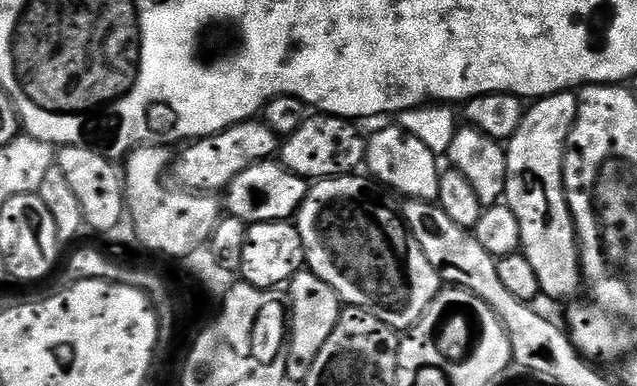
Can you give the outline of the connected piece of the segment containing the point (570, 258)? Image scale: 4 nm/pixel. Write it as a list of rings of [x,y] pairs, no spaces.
[[[573,92],[564,94],[548,94],[546,98],[538,98],[526,109],[525,114],[521,117],[521,126],[515,131],[513,137],[508,139],[505,155],[507,156],[507,178],[505,180],[505,196],[503,199],[504,205],[509,207],[510,212],[517,218],[517,227],[519,228],[519,243],[520,253],[524,254],[528,260],[530,268],[533,270],[533,276],[537,280],[537,284],[542,295],[546,294],[549,298],[569,298],[572,299],[578,289],[583,286],[581,277],[581,255],[577,245],[577,232],[573,229],[573,217],[569,211],[569,205],[565,199],[565,141],[569,138],[569,133],[573,127],[573,121],[577,115],[577,95]]]

